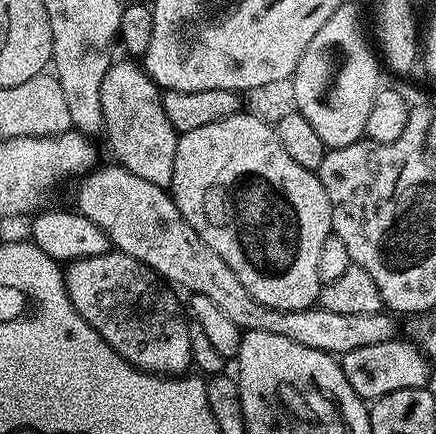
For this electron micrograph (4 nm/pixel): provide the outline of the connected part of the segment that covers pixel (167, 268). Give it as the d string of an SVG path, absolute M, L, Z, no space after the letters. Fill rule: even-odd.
M121 166L102 167L95 167L77 181L78 189L74 192L74 200L78 203L75 204L77 211L82 212L84 218L96 222L96 226L104 230L104 234L117 251L128 254L151 268L167 285L177 286L179 289L187 288L187 293L190 294L204 294L204 298L211 300L230 321L236 322L236 326L242 329L243 333L280 334L280 338L289 338L299 346L308 346L312 350L329 352L335 358L342 357L348 350L360 350L360 346L376 346L376 342L395 339L395 317L385 311L376 314L332 314L332 310L324 310L320 306L304 310L276 310L272 306L264 306L256 302L256 298L252 298L252 294L248 294L244 286L240 286L240 278L232 274L228 262L224 262L224 258L220 258L220 254L209 248L198 237L196 230L188 226L188 222L174 205L174 200L167 189L152 186L152 182L144 182L144 178L136 178L136 174Z

